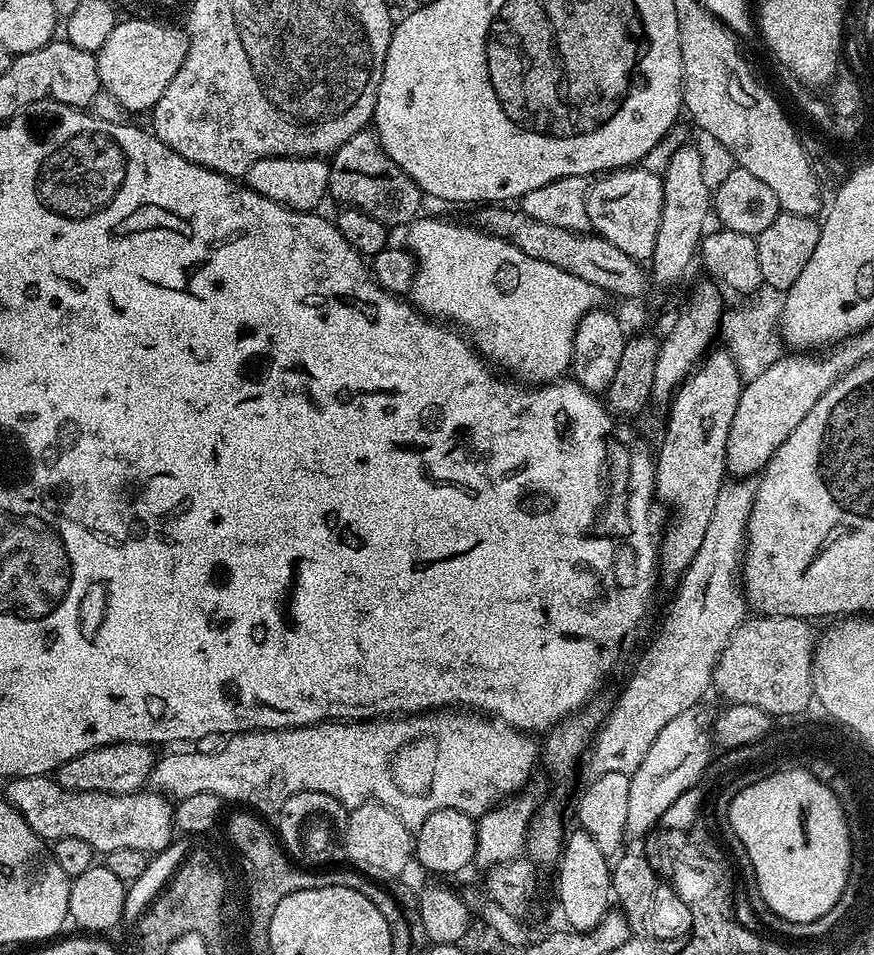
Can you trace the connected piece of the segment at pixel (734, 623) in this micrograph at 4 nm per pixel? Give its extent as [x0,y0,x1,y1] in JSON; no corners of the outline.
[587,478,756,776]

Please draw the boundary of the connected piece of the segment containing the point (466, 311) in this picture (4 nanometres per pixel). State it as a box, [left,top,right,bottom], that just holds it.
[406,219,606,386]

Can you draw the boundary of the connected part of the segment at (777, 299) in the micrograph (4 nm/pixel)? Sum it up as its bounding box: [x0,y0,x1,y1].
[719,284,786,382]

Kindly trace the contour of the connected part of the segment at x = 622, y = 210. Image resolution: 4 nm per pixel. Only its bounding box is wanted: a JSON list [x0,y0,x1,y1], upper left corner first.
[584,166,664,262]

